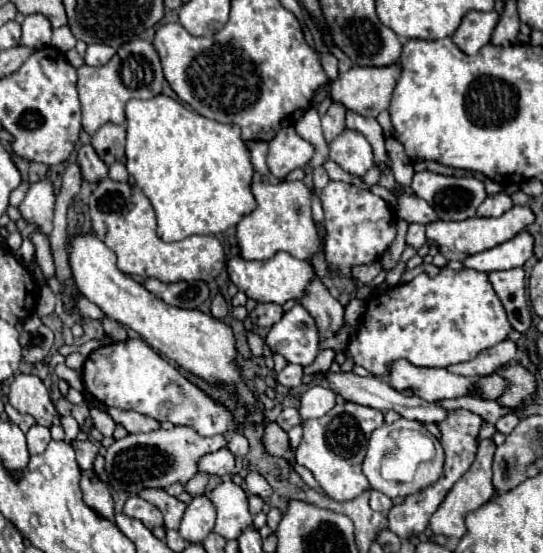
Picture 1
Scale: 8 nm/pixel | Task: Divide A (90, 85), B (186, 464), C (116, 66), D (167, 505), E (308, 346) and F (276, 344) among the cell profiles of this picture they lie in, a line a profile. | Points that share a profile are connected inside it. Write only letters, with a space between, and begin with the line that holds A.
A C
B
D
E F

